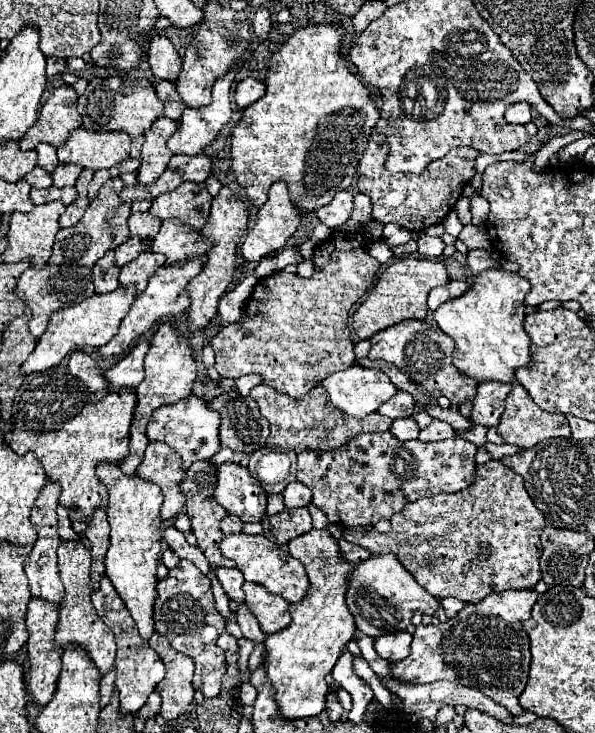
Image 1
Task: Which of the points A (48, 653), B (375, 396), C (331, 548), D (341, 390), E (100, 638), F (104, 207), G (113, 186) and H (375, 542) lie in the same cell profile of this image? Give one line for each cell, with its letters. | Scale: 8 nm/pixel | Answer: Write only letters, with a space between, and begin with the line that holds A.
A
B D
C
E
F G
H

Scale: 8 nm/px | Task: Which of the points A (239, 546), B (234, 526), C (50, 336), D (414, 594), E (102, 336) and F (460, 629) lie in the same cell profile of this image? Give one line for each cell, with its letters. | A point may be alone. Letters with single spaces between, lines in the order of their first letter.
A
B
C E
D
F

